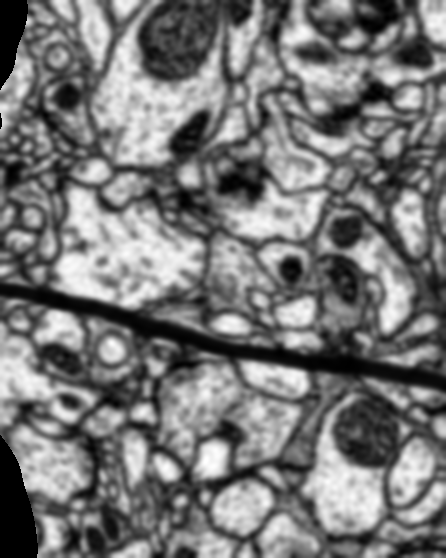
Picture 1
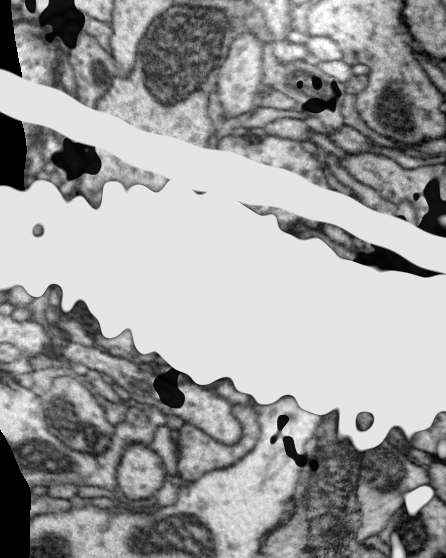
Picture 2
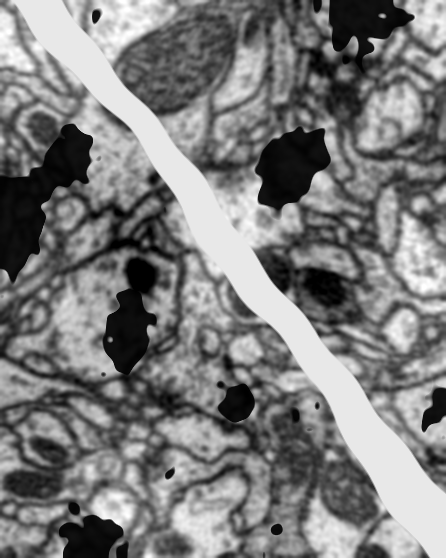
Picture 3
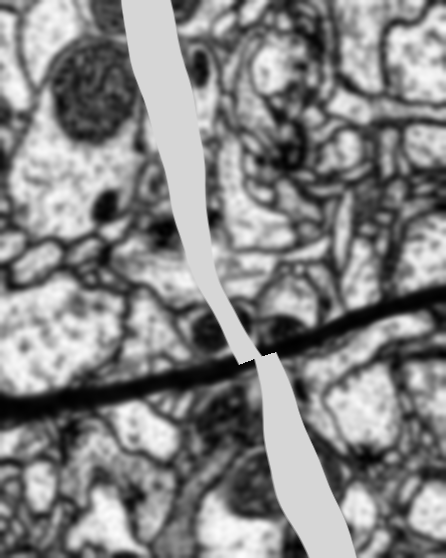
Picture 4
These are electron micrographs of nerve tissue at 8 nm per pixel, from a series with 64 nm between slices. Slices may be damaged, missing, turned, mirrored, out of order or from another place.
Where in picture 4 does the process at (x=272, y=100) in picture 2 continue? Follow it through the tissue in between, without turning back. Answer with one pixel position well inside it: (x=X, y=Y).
(x=267, y=195)

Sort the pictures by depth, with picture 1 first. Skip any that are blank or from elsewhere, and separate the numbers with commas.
1, 4, 3, 2

